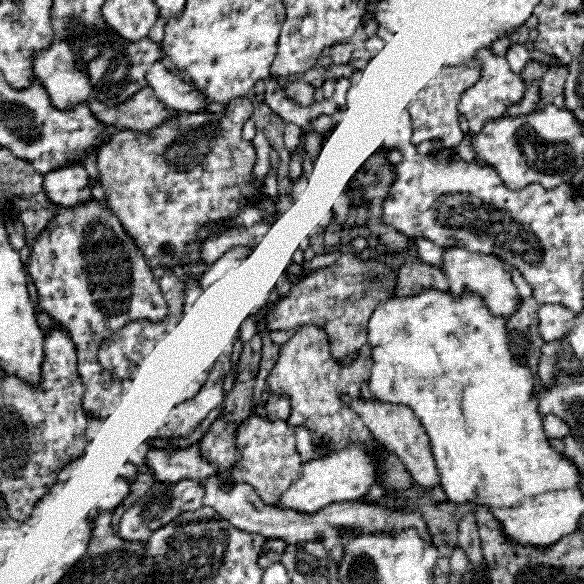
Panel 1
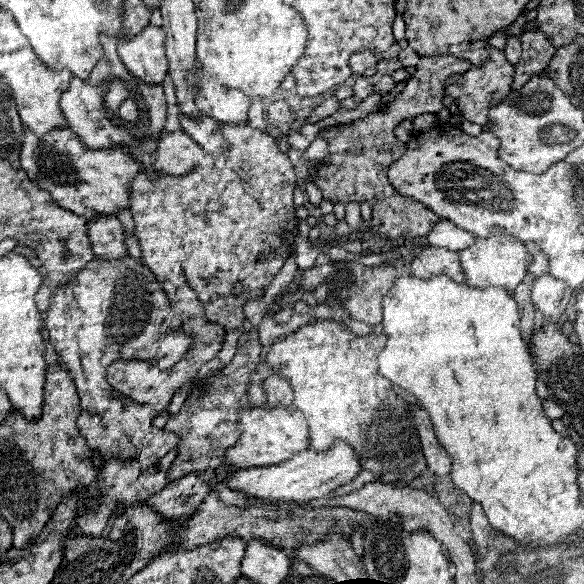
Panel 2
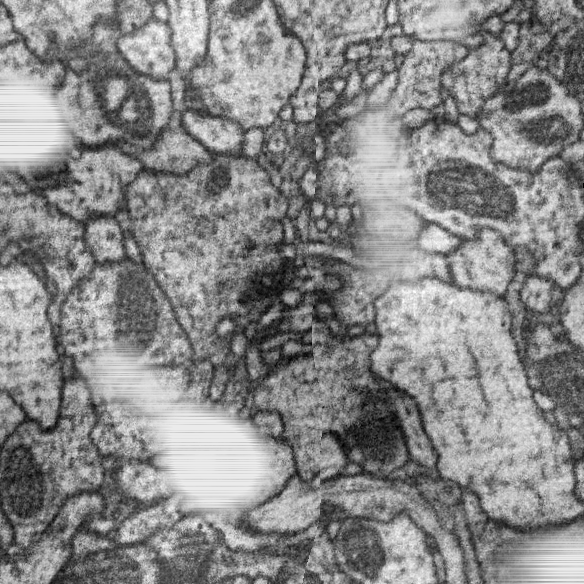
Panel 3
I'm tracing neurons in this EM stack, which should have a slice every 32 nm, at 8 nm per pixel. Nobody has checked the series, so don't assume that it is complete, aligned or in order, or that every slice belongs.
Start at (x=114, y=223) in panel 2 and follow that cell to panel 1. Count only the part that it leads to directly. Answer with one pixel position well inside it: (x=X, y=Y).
(x=68, y=186)

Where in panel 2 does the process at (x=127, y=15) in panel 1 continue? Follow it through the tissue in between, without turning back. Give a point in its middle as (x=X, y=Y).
(x=145, y=57)

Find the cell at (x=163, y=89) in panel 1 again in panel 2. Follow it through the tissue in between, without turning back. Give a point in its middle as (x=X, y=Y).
(x=227, y=105)

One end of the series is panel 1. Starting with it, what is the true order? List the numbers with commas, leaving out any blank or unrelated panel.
1, 3, 2

